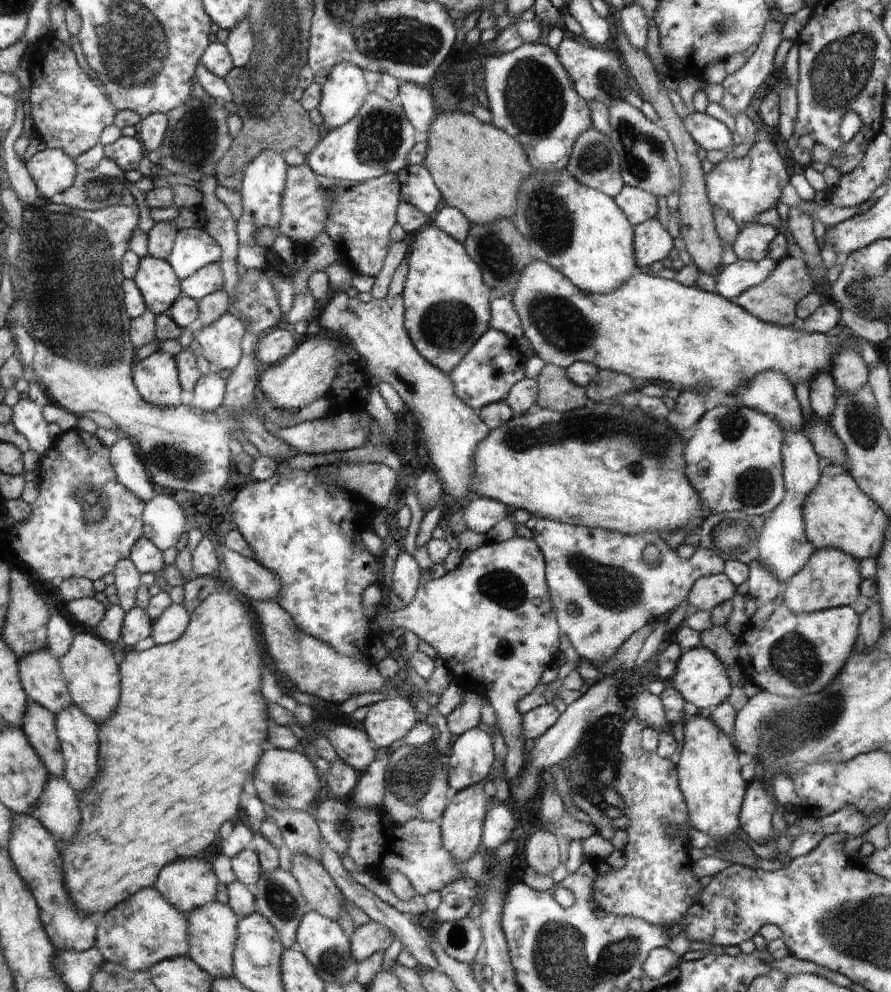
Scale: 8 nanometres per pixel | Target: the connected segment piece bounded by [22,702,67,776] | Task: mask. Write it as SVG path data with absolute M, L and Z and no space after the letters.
M30 702L22 728L43 757L52 775L65 776L67 760L59 735L59 719L44 705Z

